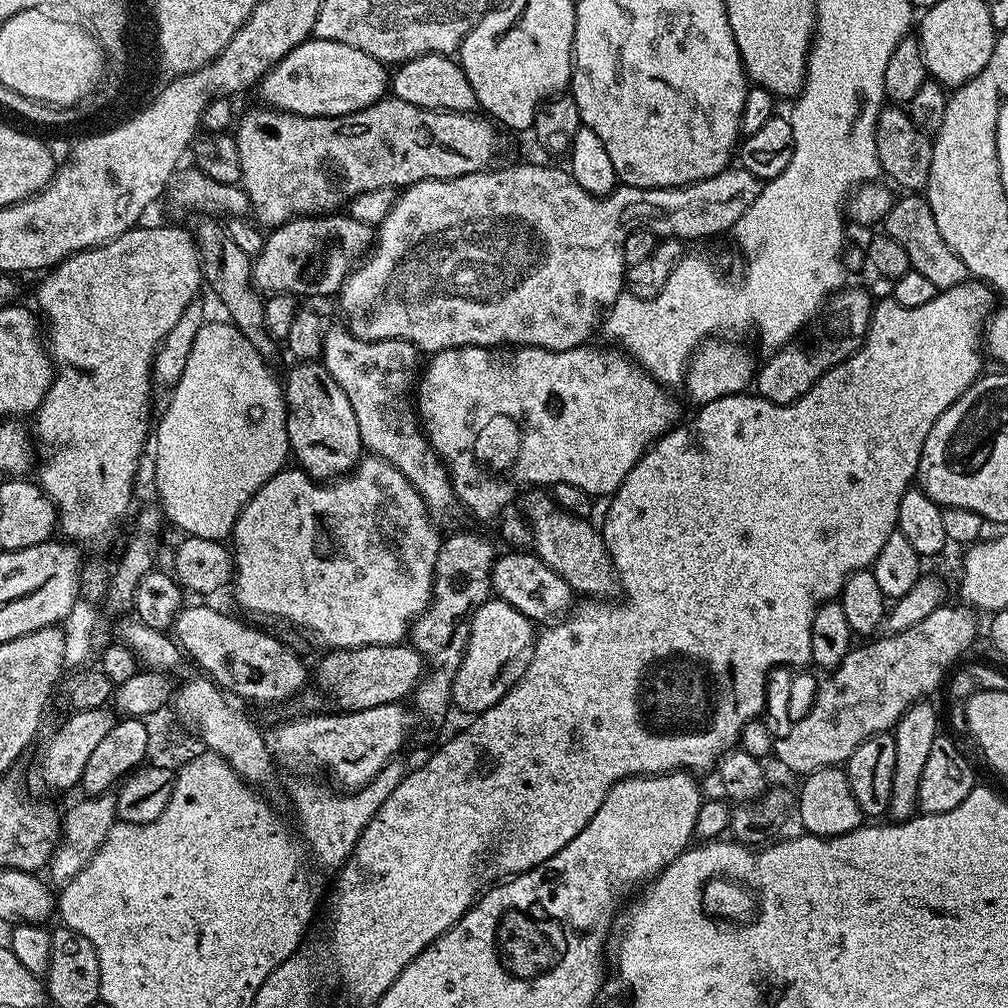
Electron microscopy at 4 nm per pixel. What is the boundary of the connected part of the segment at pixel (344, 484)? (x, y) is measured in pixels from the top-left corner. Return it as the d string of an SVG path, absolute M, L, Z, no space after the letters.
M365 455L351 472L331 481L317 482L304 473L299 466L285 466L270 482L254 494L254 498L244 509L236 525L232 528L230 551L234 565L234 589L236 600L248 612L256 616L273 616L276 620L285 620L296 628L305 628L318 643L321 649L361 648L362 646L384 646L399 644L409 635L412 621L420 617L428 609L432 600L432 577L438 558L438 550L442 543L442 535L436 528L424 500L414 490L414 486L398 469L380 456Z

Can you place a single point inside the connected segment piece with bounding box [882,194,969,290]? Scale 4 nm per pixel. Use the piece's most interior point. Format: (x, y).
(911, 223)

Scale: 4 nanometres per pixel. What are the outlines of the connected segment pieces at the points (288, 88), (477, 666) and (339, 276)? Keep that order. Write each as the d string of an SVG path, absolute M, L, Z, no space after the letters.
M309 38L286 58L277 62L259 81L258 93L265 105L299 116L348 116L385 99L390 88L390 72L378 58L362 54L346 42Z
M490 598L472 616L470 621L470 634L468 635L468 644L464 647L464 657L454 674L452 683L452 704L460 707L464 712L479 714L485 712L490 706L494 706L503 698L506 691L506 684L500 681L500 675L504 672L504 667L519 654L520 651L531 649L534 643L533 621L528 620L519 613L514 606L504 600Z
M347 214L298 216L294 220L287 220L279 228L271 229L267 233L261 252L254 258L252 266L253 285L264 294L286 292L297 298L303 298L303 296L335 297L344 284L344 280L352 273L353 268L364 259L373 243L373 225L358 222L353 216Z

